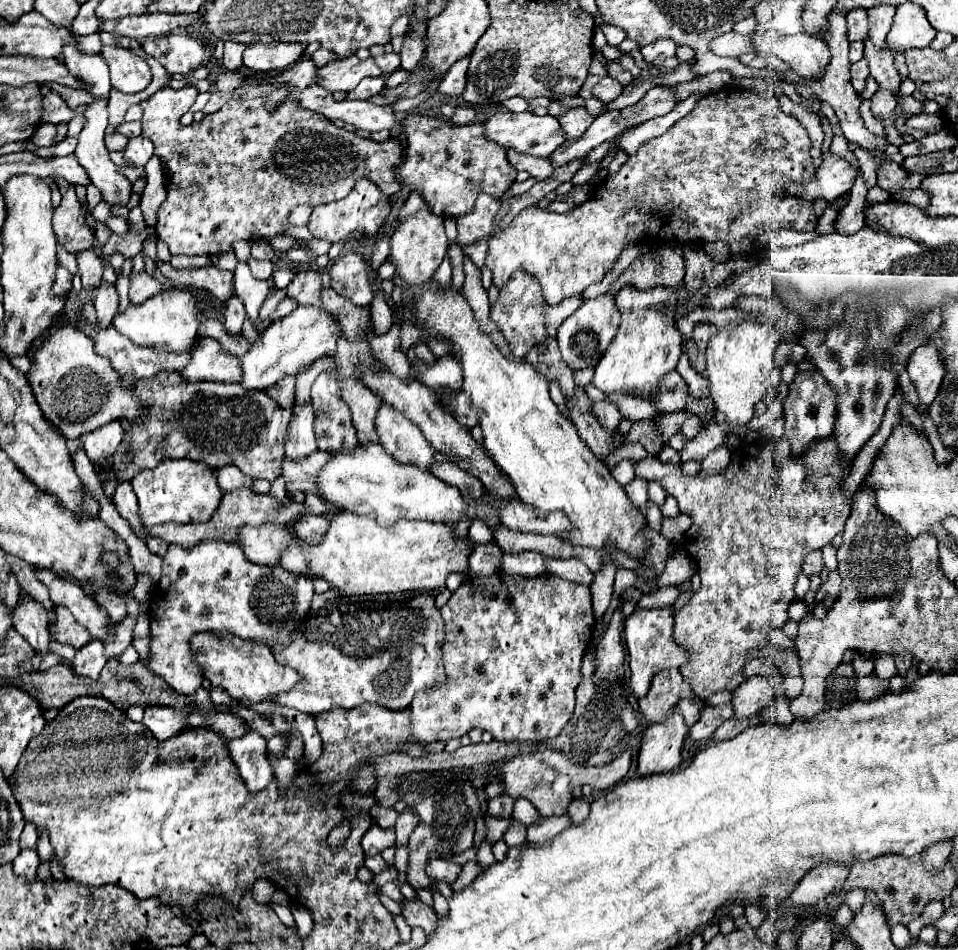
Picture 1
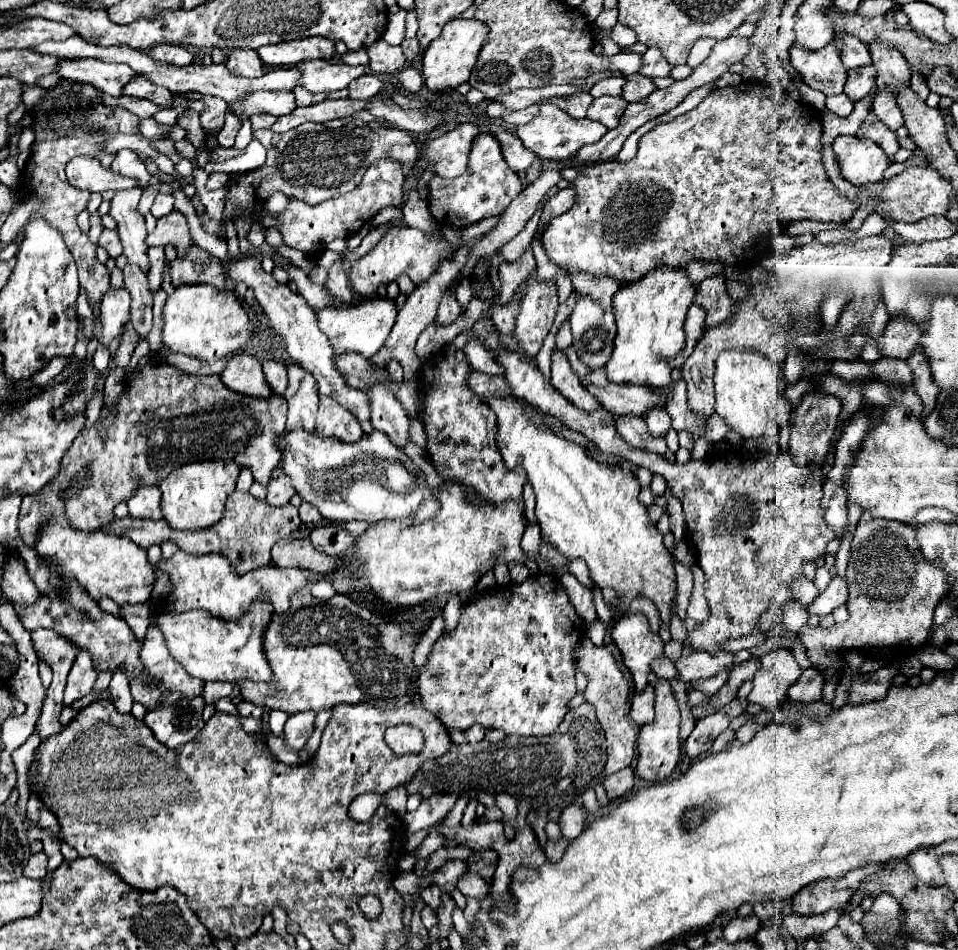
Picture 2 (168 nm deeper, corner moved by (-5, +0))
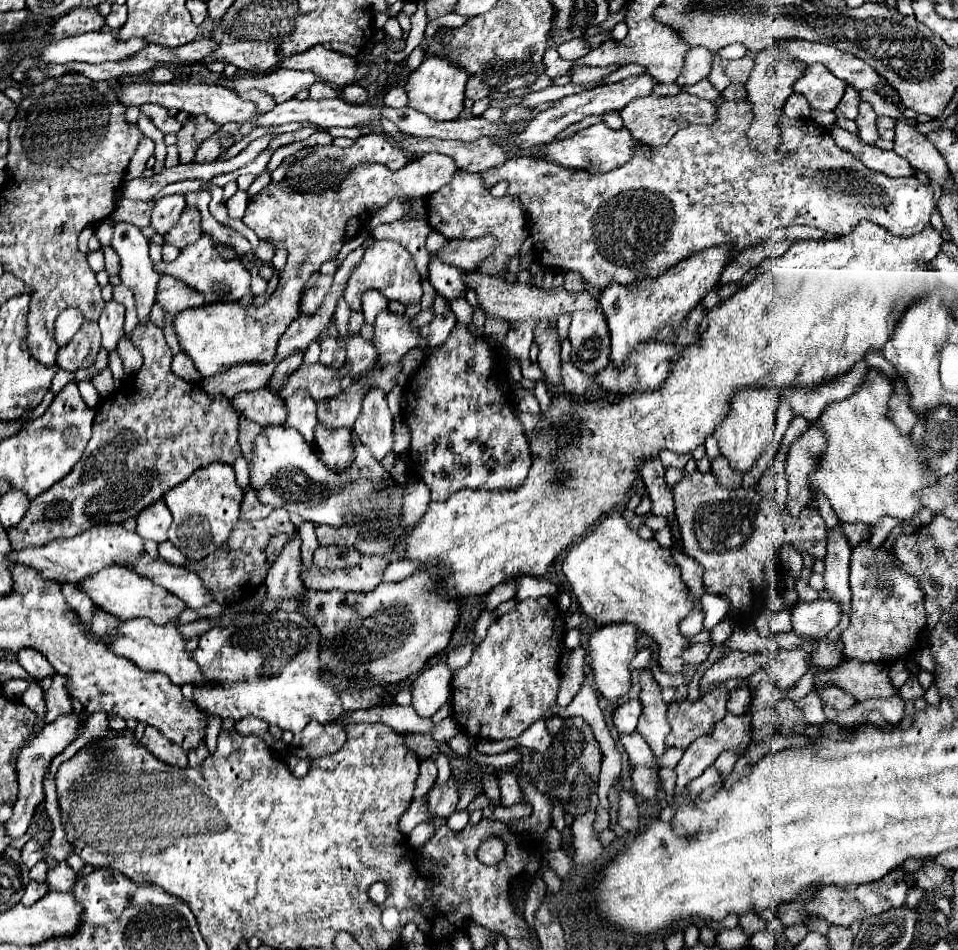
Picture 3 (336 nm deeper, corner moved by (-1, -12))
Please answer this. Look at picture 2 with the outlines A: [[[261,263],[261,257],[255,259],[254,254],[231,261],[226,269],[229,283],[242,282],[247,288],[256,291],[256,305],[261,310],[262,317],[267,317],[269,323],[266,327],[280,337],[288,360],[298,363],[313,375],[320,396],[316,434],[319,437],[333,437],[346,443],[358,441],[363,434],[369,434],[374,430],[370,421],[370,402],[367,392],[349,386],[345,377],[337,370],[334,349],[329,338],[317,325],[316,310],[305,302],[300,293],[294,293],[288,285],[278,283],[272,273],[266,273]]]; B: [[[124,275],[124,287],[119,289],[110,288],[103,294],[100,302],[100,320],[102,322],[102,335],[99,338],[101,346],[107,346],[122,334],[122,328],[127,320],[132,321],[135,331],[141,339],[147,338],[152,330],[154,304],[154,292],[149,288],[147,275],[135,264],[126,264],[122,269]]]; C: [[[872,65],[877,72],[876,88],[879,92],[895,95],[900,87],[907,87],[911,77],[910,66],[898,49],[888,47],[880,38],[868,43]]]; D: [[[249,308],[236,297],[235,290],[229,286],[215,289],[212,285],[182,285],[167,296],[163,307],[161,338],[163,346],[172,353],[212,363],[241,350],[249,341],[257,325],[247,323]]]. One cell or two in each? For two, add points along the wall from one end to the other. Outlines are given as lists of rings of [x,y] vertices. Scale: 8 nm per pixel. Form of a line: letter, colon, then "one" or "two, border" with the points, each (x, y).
A: two, border (320, 396), (329, 394), (342, 404), (354, 416), (364, 433)
B: two, border (124, 286), (130, 297), (130, 319)
C: one
D: one

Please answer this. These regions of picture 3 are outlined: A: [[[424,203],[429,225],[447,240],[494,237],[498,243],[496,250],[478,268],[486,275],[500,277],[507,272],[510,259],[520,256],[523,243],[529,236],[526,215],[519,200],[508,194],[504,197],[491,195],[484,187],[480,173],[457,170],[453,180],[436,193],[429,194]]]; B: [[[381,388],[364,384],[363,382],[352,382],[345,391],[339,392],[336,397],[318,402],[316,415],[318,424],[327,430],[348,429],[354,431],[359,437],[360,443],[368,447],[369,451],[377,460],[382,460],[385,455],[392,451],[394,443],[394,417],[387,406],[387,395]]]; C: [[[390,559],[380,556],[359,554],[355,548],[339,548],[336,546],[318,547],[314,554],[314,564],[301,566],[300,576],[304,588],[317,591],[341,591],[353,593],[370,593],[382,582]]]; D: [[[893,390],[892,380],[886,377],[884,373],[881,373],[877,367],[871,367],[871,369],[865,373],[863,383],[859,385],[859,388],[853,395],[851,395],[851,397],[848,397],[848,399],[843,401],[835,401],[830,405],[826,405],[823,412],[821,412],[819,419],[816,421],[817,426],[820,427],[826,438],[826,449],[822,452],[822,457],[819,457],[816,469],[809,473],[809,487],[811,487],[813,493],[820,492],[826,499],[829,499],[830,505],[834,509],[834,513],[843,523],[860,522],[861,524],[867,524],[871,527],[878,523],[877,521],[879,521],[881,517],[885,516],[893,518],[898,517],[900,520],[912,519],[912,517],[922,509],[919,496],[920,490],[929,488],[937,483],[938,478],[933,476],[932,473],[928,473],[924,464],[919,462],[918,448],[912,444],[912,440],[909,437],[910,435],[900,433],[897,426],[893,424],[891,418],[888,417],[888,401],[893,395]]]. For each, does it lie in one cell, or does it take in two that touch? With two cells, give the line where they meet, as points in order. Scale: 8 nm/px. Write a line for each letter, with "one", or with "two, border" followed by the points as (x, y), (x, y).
A: one
B: two, border (371, 387), (363, 397), (352, 430)
C: two, border (362, 555), (356, 564), (348, 568), (328, 568), (313, 565)
D: one

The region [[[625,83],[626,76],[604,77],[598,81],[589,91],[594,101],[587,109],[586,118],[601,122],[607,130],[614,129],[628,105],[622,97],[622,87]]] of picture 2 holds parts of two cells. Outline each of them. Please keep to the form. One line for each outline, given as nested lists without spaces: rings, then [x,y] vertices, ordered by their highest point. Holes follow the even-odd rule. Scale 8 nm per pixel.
[[[626,76],[604,77],[590,89],[590,94],[594,99],[604,96],[622,96],[622,87],[625,86]]]
[[[622,96],[598,97],[587,109],[586,118],[601,122],[607,130],[614,129],[614,126],[617,126],[621,120],[627,105],[628,102]]]

